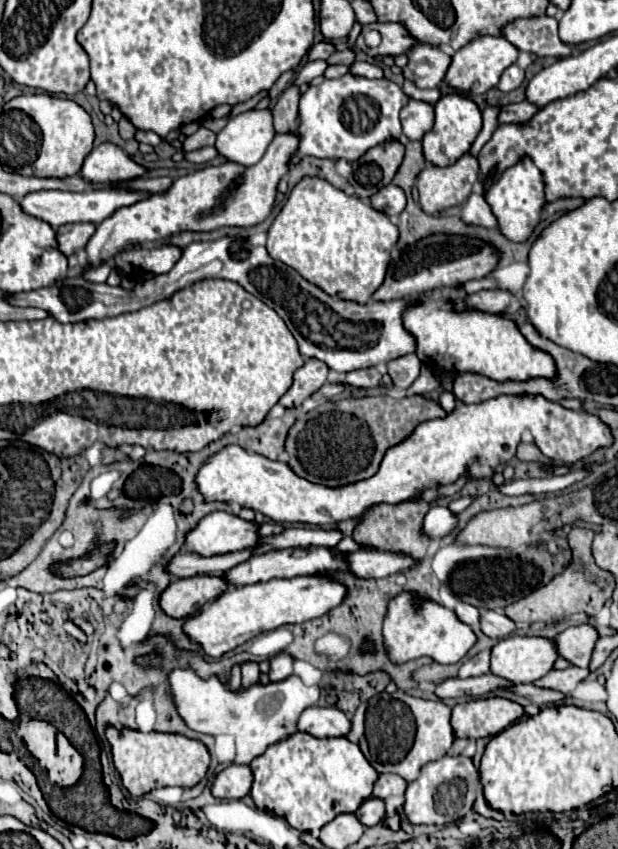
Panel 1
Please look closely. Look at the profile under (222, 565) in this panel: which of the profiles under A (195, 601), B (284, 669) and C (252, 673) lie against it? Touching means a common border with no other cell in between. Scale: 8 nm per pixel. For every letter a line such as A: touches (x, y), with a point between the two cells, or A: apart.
A: touches (195, 575)
B: apart
C: apart

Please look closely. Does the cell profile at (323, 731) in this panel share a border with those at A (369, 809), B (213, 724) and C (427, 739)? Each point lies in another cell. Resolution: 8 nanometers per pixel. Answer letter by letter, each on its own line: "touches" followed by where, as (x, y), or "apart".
A: apart
B: touches (300, 715)
C: touches (350, 727)

